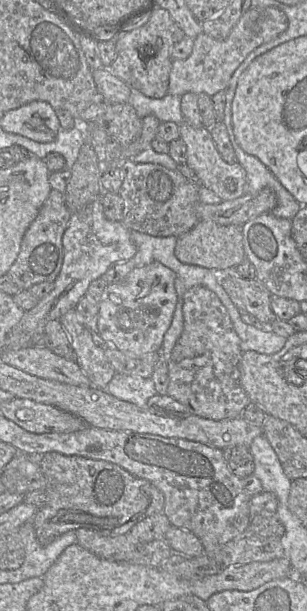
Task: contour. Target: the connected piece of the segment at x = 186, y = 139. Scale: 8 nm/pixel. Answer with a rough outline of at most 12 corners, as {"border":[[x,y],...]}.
{"border":[[182,122],[186,164],[222,201],[246,194],[247,175],[226,162],[209,129]]}

